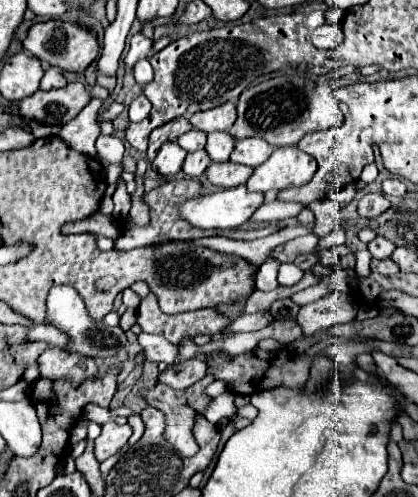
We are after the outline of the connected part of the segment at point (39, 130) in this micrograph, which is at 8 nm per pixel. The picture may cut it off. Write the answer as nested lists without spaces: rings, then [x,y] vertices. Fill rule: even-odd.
[[[31,122],[31,132],[37,136],[37,138],[43,138],[43,136],[51,136],[51,134],[57,134],[59,128],[57,126],[45,126],[45,124],[37,124],[37,122]]]

